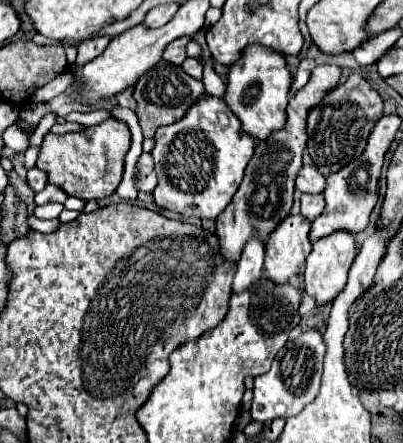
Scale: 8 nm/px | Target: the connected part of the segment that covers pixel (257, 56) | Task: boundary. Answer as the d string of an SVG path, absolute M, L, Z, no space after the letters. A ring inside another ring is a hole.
M250 46L234 66L228 66L226 94L224 100L232 112L240 118L242 130L256 140L266 140L274 130L286 124L286 104L292 84L292 74L288 70L286 58L274 54L274 50L262 50L260 46Z

